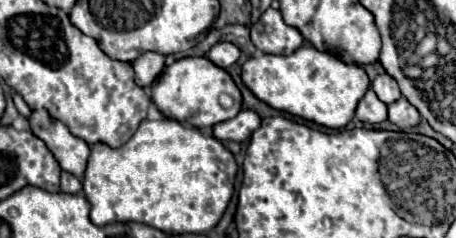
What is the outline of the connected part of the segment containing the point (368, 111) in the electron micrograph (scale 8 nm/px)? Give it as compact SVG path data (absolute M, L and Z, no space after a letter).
M369 88L357 106L357 118L363 124L379 124L379 122L387 120L387 104L383 104L375 96L375 92L371 92L371 88Z

